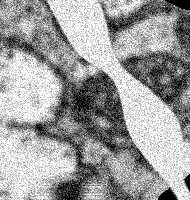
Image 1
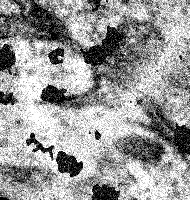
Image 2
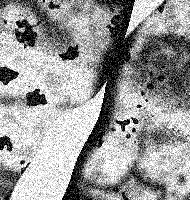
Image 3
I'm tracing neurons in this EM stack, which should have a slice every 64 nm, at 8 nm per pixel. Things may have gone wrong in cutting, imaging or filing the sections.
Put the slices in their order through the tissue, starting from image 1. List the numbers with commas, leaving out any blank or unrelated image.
1, 3, 2

